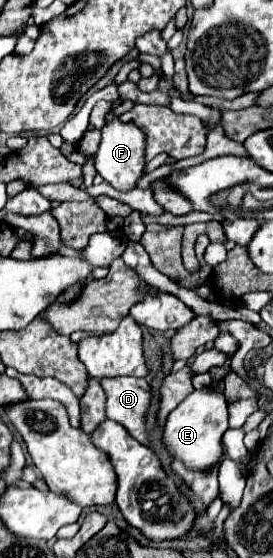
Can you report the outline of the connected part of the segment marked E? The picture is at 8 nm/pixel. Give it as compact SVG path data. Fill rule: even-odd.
M215 389L193 391L185 401L179 403L167 417L163 441L175 459L181 459L189 469L209 467L221 459L221 437L227 431L227 401L225 395Z

